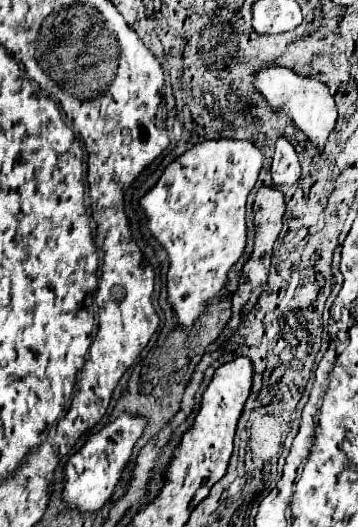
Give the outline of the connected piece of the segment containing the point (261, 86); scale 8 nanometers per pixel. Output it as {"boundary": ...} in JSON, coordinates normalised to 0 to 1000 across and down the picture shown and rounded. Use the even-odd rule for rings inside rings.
{"boundary":[[[749,127],[721,135],[715,169],[732,176],[732,184],[760,207],[777,207],[804,222],[816,222],[827,241],[860,256],[860,264],[877,271],[888,287],[905,283],[939,233],[939,199],[905,157],[888,157],[860,146],[838,146],[799,127]]]}

